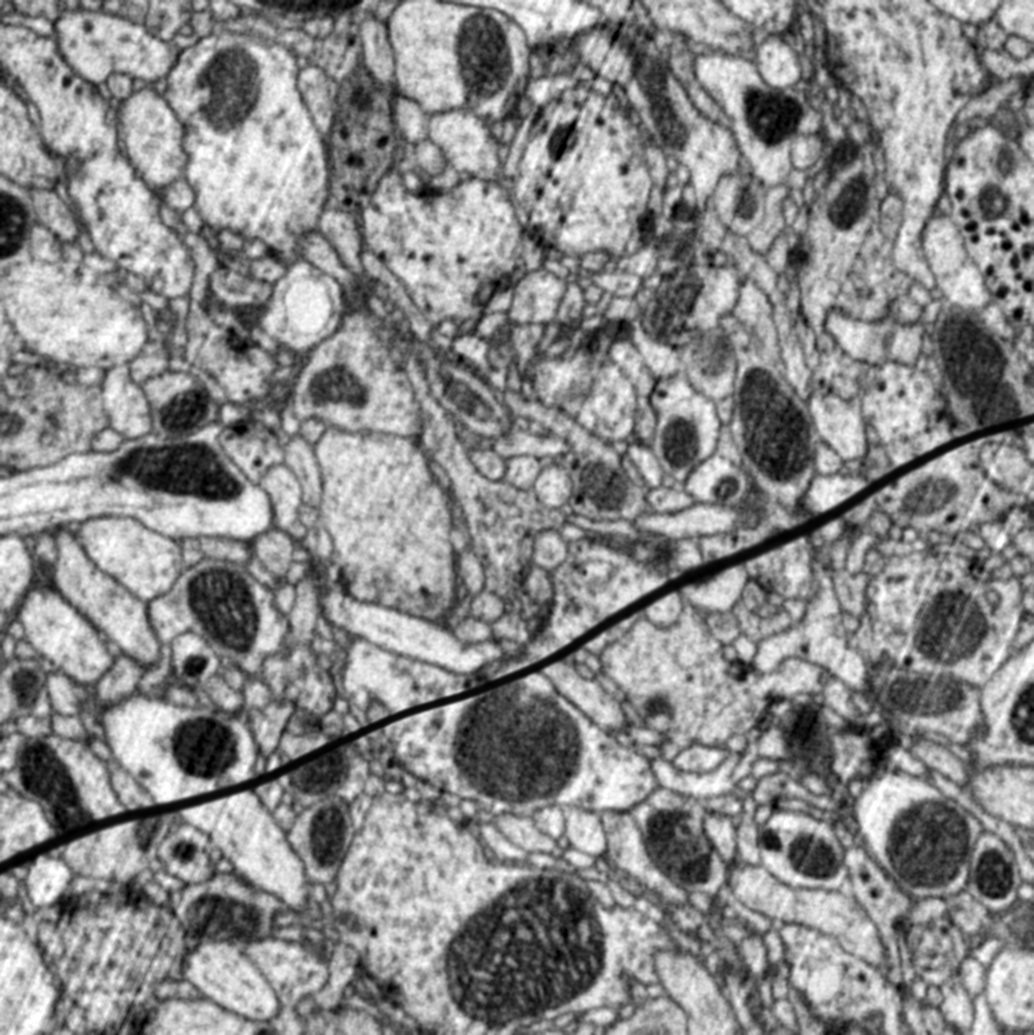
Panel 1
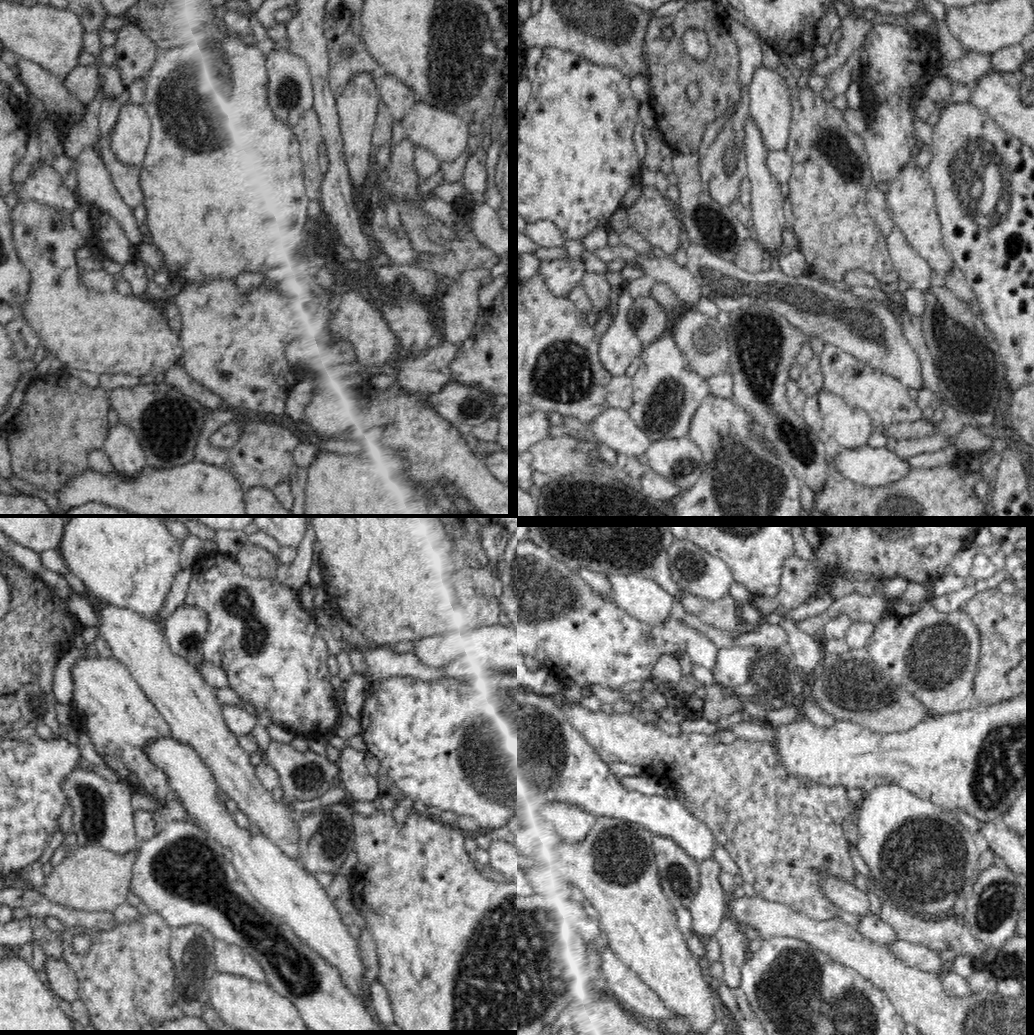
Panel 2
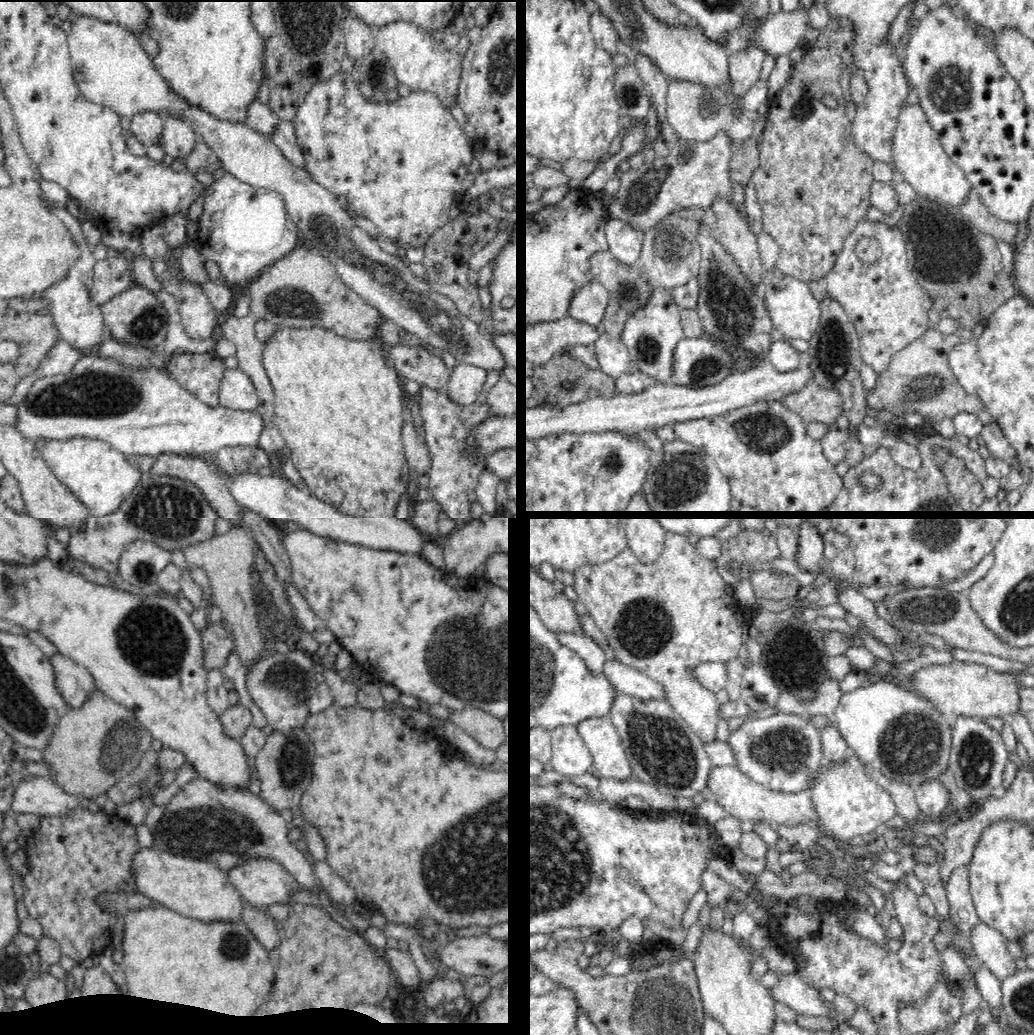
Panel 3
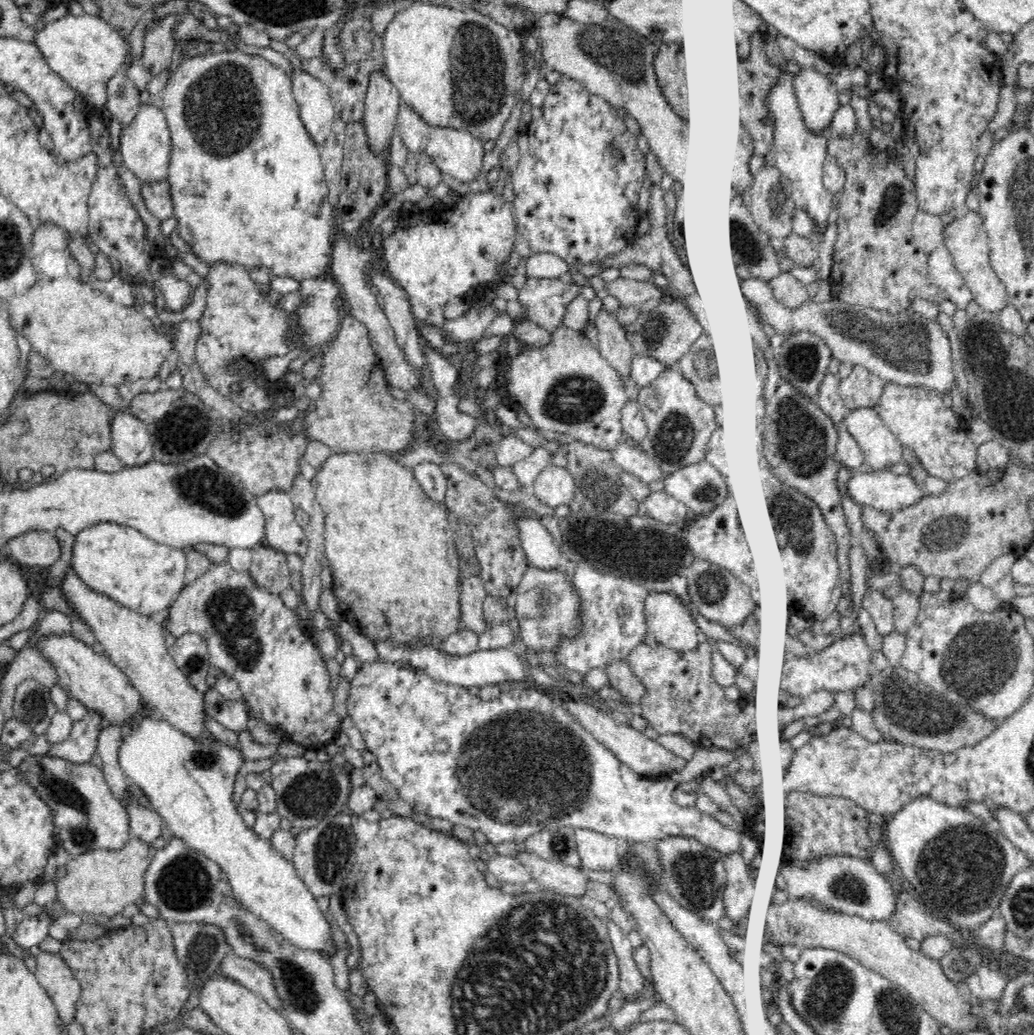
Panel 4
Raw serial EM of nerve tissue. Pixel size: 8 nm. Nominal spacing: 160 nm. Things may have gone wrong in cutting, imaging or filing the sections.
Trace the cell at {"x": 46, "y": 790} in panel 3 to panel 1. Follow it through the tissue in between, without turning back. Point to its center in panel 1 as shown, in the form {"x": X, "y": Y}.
{"x": 48, "y": 878}

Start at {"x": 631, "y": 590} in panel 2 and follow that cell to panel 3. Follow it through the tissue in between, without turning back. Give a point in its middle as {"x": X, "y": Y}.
{"x": 646, "y": 537}

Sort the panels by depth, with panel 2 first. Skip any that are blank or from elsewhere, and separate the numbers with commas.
2, 4, 1, 3

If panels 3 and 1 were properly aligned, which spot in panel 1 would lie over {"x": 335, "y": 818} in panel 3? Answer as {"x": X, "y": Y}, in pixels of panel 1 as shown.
{"x": 369, "y": 906}

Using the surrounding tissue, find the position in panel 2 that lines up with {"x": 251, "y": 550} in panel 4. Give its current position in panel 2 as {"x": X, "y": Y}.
{"x": 250, "y": 537}

